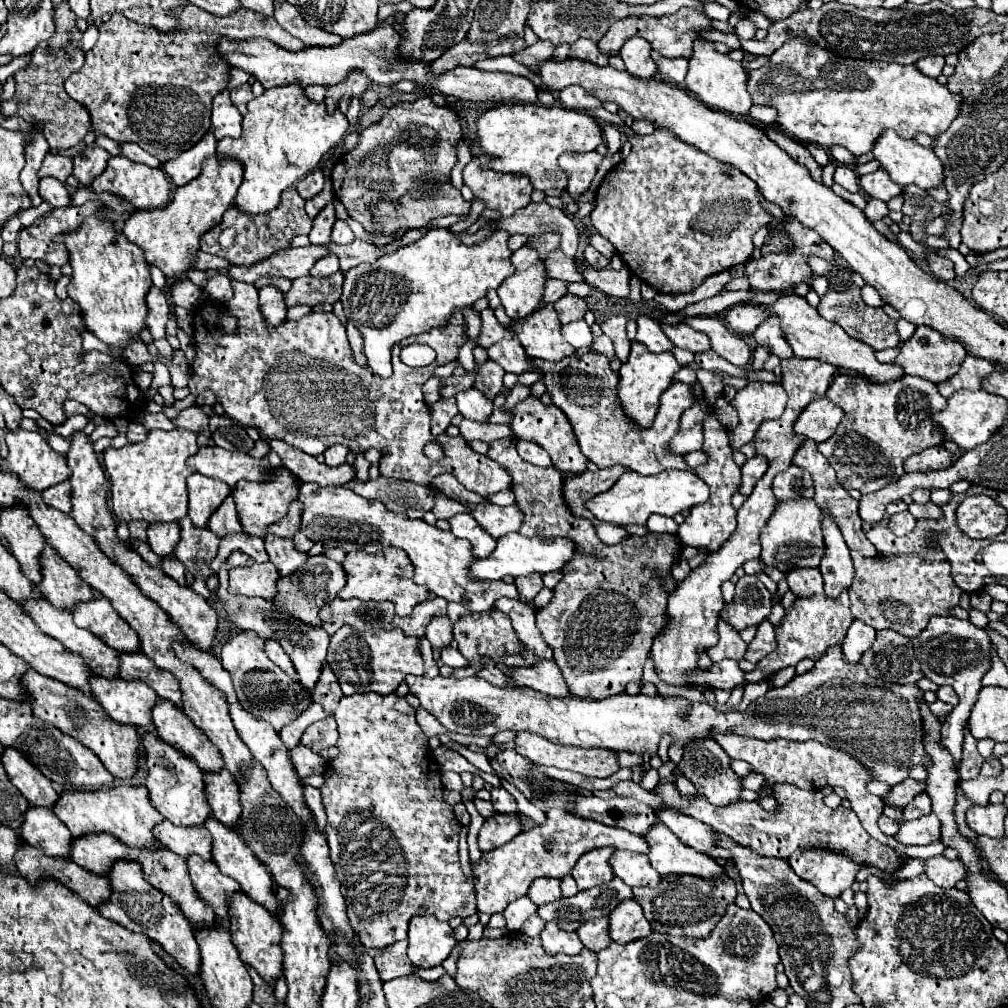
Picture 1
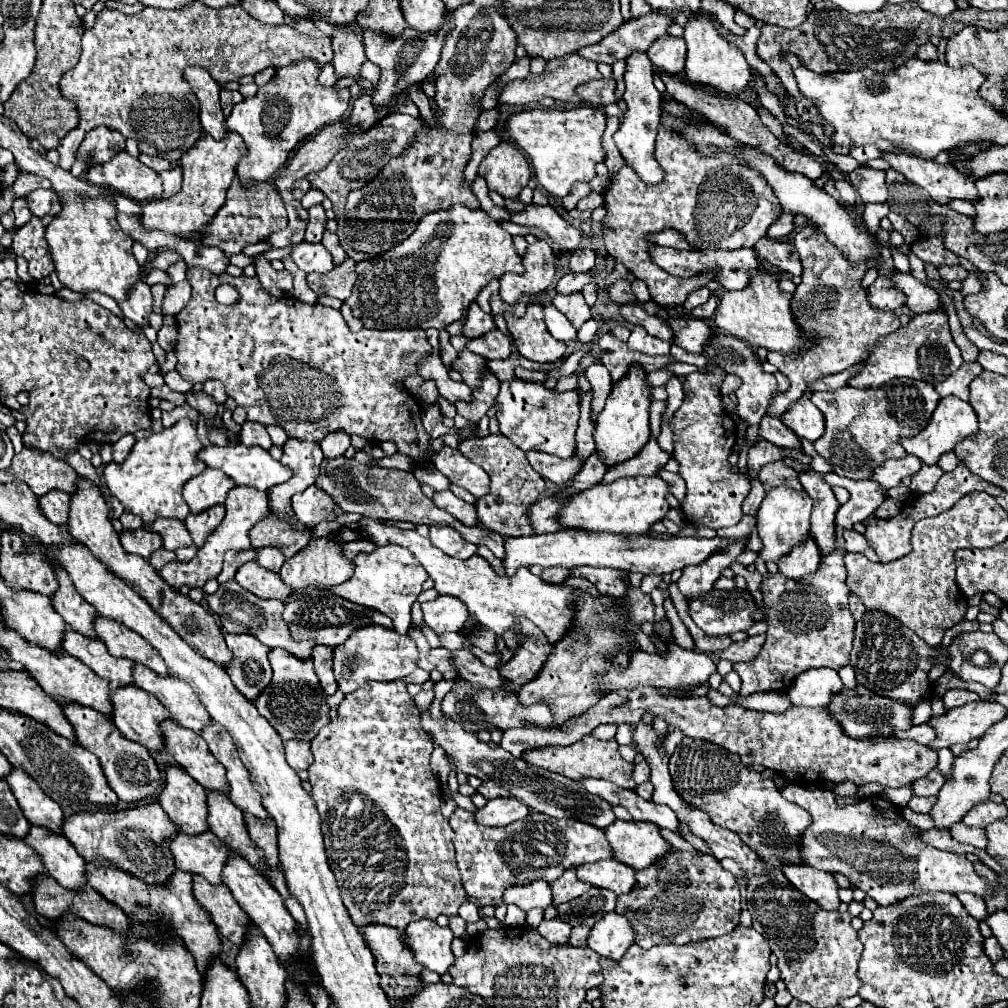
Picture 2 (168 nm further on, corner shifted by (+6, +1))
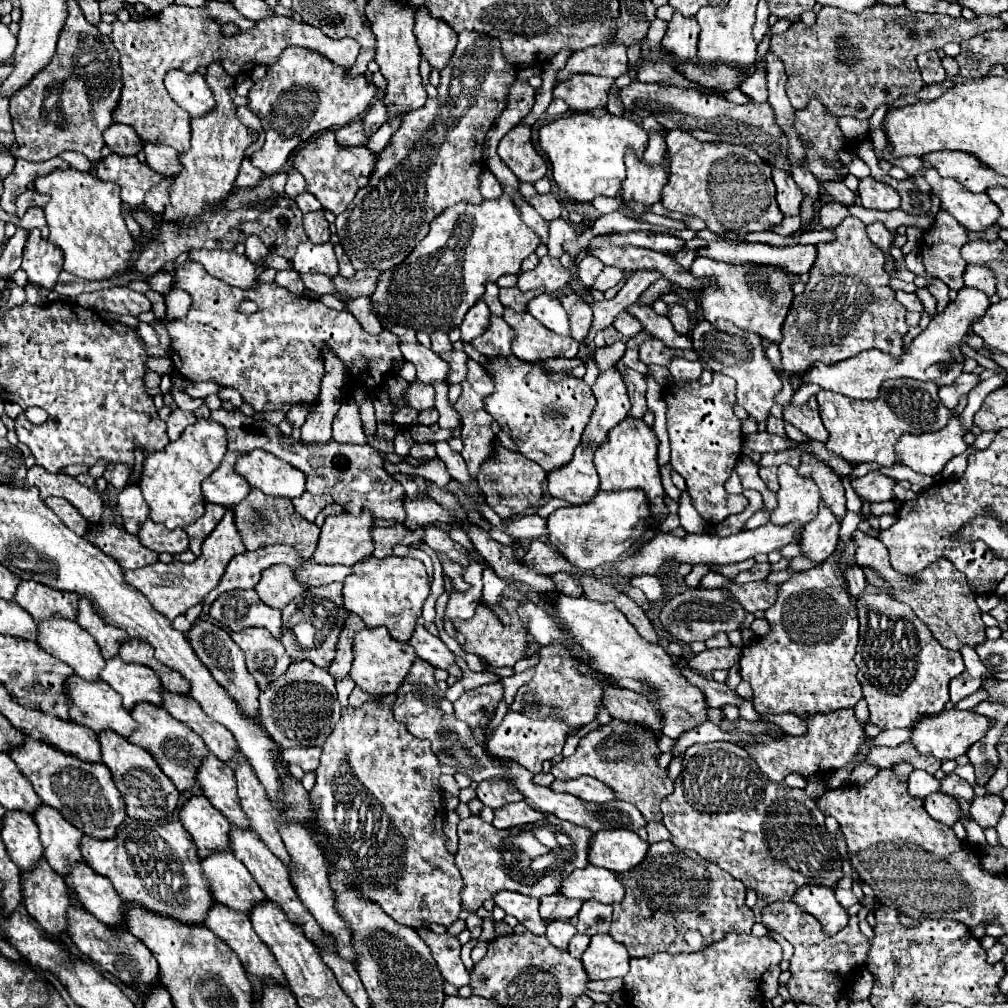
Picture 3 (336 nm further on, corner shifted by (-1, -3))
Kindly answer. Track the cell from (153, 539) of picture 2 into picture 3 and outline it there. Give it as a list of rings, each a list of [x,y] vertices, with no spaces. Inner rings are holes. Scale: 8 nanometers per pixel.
[[[99,524],[87,532],[87,540],[95,544],[101,552],[111,556],[123,570],[137,570],[147,564],[157,562],[157,552],[145,548],[137,536],[125,532],[123,528],[111,524]]]

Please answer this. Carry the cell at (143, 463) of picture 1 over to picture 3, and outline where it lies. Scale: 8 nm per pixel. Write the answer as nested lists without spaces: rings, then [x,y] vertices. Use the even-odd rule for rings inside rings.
[[[201,418],[193,426],[187,426],[177,442],[169,442],[165,446],[165,450],[149,454],[145,458],[145,464],[143,464],[143,480],[139,482],[139,488],[141,488],[141,492],[143,492],[143,496],[149,504],[149,510],[151,510],[149,518],[153,522],[165,524],[169,530],[185,528],[185,526],[193,524],[197,518],[201,518],[203,512],[205,512],[201,482],[215,472],[215,468],[221,464],[225,452],[227,452],[227,432],[225,432],[225,428],[217,422],[213,422],[213,420],[203,420]]]

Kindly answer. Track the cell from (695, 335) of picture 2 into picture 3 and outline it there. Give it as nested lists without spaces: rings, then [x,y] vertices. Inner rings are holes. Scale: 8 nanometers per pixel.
[[[631,304],[627,308],[627,312],[631,316],[635,316],[635,320],[641,322],[643,330],[647,330],[651,336],[663,340],[669,348],[683,348],[683,350],[691,350],[691,340],[689,336],[679,336],[675,330],[673,330],[673,324],[669,318],[665,316],[659,316],[655,314],[655,310],[649,306],[649,304]]]

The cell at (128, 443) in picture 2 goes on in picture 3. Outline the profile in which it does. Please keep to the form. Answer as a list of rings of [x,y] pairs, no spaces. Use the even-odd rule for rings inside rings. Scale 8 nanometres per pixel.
[[[107,464],[103,478],[107,480],[109,486],[113,486],[113,490],[121,492],[127,486],[127,480],[129,480],[129,468],[125,464]]]

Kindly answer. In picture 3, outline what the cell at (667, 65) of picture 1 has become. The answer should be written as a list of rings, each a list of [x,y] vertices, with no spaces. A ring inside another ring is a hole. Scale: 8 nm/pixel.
[[[675,12],[661,44],[675,58],[693,60],[697,56],[697,36],[699,36],[697,20],[695,18],[685,18],[683,14]]]

